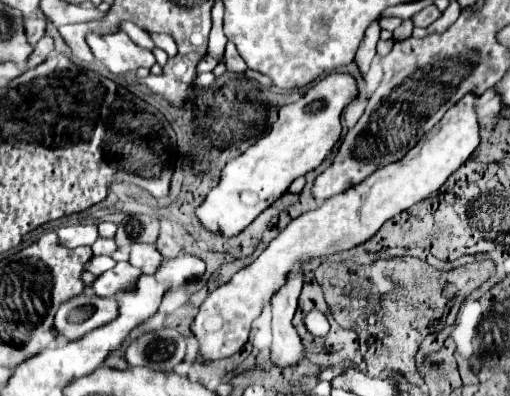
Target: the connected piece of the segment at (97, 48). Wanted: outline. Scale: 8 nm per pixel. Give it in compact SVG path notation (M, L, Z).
M124 32L116 34L88 34L86 38L96 60L102 60L112 74L124 76L128 72L136 72L138 68L152 68L156 64L154 54L150 50L138 48Z

